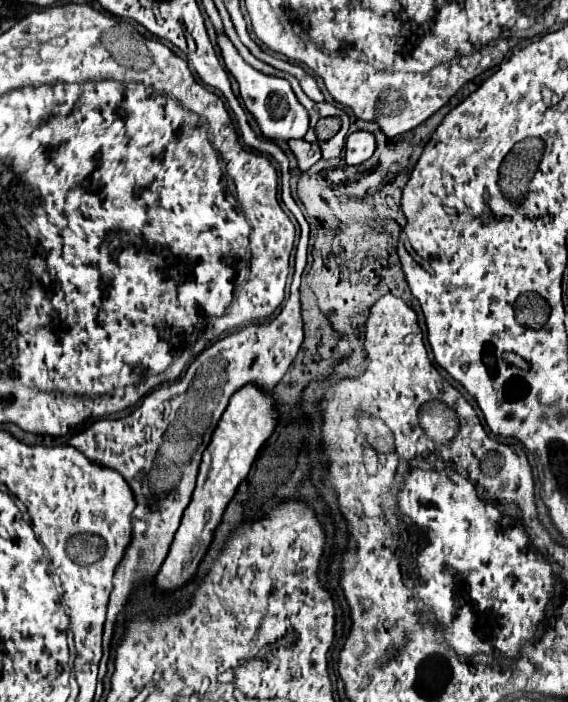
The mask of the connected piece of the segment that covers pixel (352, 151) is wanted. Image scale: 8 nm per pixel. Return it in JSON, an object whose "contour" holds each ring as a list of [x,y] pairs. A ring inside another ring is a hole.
{"contour":[[[356,131],[350,133],[346,139],[346,163],[348,165],[360,165],[368,161],[376,151],[376,137],[370,131]]]}

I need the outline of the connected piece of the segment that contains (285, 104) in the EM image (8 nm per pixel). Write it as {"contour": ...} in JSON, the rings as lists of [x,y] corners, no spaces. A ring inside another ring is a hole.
{"contour":[[[218,33],[216,37],[218,41],[218,47],[220,47],[220,53],[222,53],[222,59],[224,59],[224,65],[226,69],[234,75],[234,79],[238,81],[240,85],[240,95],[242,95],[242,103],[246,105],[246,109],[254,115],[254,119],[258,121],[260,125],[260,131],[264,137],[268,139],[298,139],[298,137],[304,137],[306,131],[308,131],[308,125],[310,125],[310,117],[308,117],[308,111],[304,109],[302,103],[298,103],[290,83],[286,79],[280,79],[280,77],[272,77],[272,75],[264,75],[256,69],[252,69],[236,51],[236,47],[230,43],[230,39],[222,33]]]}

